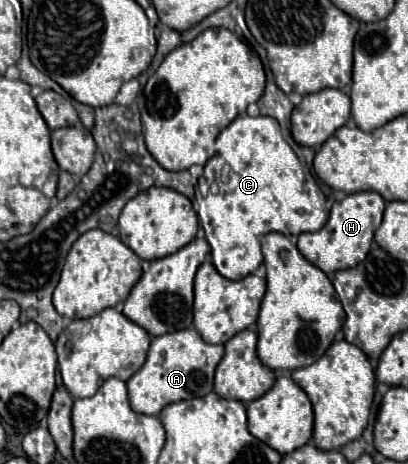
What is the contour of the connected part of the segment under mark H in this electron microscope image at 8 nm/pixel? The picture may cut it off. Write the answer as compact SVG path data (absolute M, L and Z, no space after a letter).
M355 192L355 194L347 194L343 200L335 202L333 208L331 208L331 214L329 214L329 220L327 220L327 230L329 232L323 226L317 232L301 234L299 240L297 240L297 248L299 248L299 252L313 266L319 266L327 274L329 272L337 272L337 270L355 268L361 260L365 260L365 256L371 250L373 232L381 224L383 210L385 210L385 200L377 192Z

